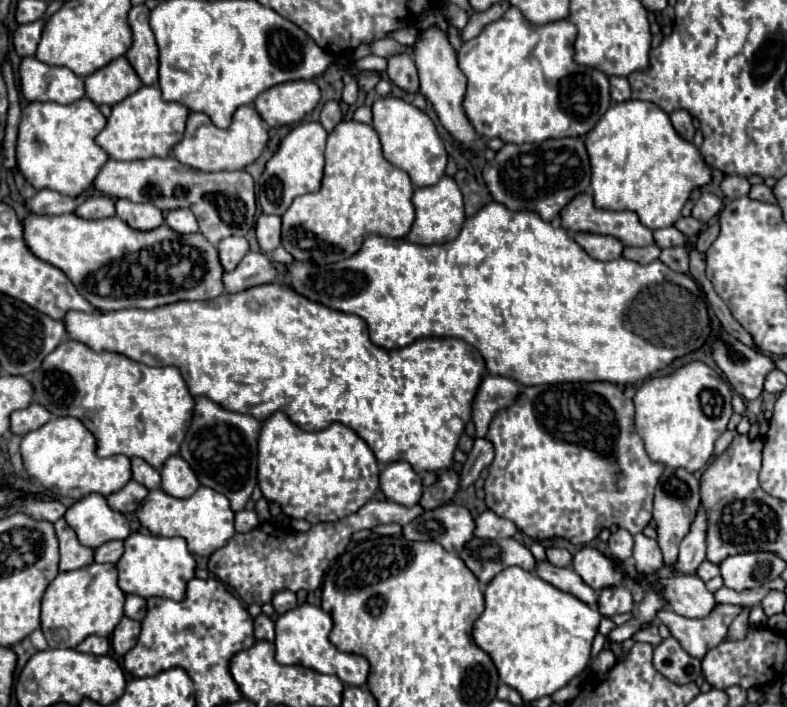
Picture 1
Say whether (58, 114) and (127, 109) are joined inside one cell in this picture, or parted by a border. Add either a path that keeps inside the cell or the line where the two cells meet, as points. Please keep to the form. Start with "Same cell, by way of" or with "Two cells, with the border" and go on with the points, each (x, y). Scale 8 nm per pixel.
Two cells, with the border (107, 118), (107, 126), (97, 135), (95, 141), (99, 147), (102, 147), (109, 154), (110, 158)

